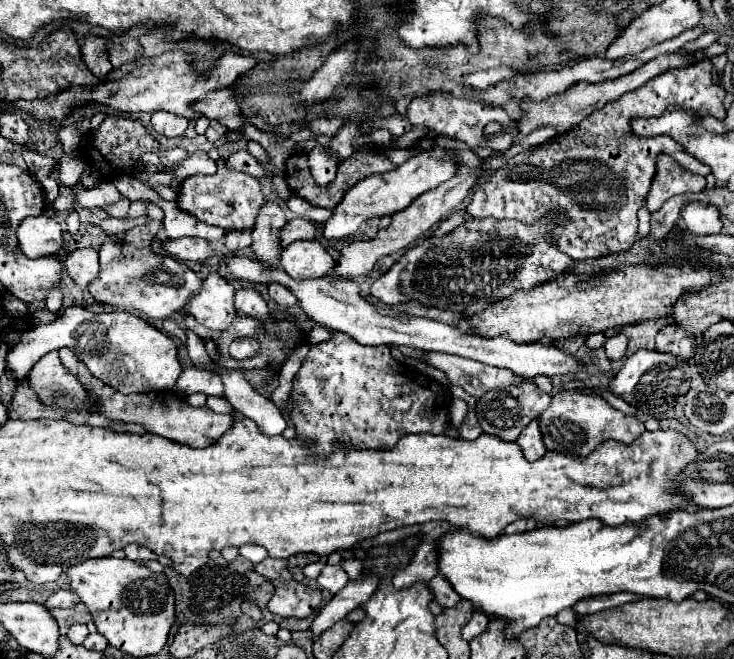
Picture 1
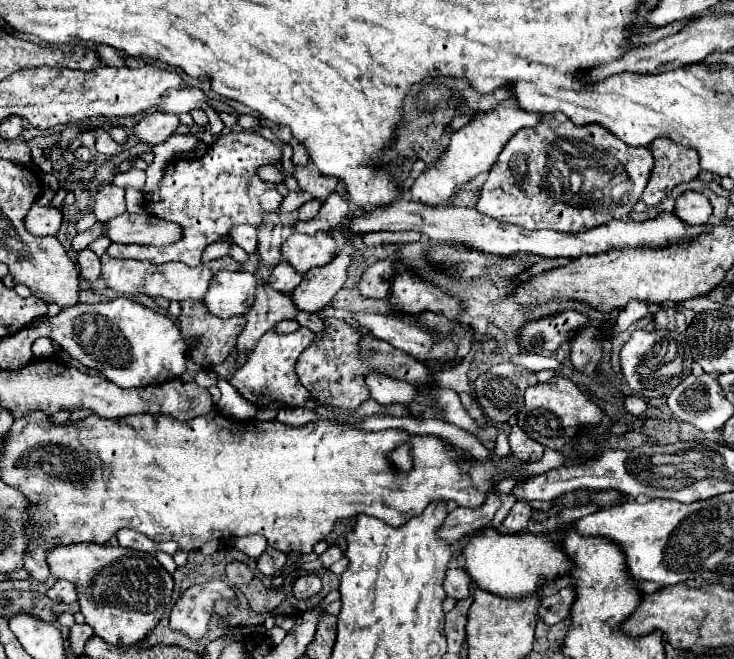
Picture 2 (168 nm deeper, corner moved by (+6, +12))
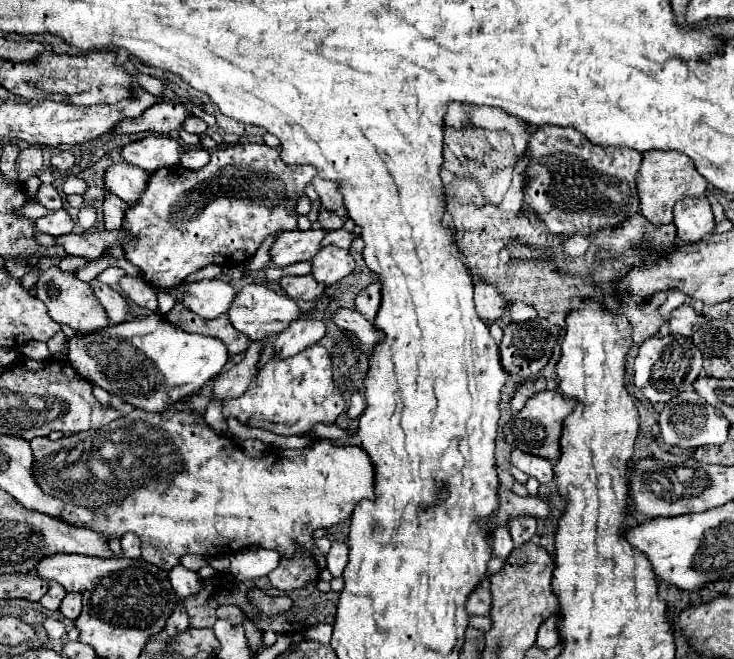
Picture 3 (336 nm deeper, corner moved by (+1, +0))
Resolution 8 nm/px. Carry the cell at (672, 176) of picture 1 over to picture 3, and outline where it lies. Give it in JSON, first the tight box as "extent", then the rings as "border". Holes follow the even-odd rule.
{"extent":[638,152,706,224],"border":[[[644,152],[642,168],[638,172],[638,196],[640,196],[640,210],[652,224],[670,224],[672,222],[672,208],[678,200],[686,198],[700,198],[706,192],[706,180],[694,168],[694,162],[680,152]]]}

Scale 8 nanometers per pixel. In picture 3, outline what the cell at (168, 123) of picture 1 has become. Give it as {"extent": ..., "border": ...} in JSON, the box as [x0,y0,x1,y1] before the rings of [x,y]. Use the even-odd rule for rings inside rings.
{"extent":[120,134,180,172],"border":[[[148,134],[146,138],[124,146],[120,154],[128,164],[140,166],[146,172],[156,172],[158,168],[180,162],[180,144],[170,136]]]}

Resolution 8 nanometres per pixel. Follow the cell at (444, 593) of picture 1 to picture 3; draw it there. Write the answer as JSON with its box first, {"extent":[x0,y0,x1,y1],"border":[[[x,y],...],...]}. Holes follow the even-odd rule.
{"extent":[466,586,490,616],"border":[[[478,586],[466,600],[466,610],[468,614],[476,614],[476,616],[488,616],[490,612],[490,590],[488,588],[482,588]]]}

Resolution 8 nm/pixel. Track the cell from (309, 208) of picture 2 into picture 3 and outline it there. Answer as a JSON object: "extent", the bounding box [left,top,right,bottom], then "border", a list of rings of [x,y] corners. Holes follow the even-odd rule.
{"extent":[318,210,346,230],"border":[[[320,210],[320,214],[318,214],[318,224],[320,224],[322,228],[328,228],[328,230],[338,230],[338,228],[342,228],[344,220],[346,220],[346,218],[340,218],[340,216],[336,216],[334,212],[326,212],[326,210]],[[334,222],[336,222],[336,224],[334,224]],[[324,224],[328,224],[328,226],[324,226]]]}

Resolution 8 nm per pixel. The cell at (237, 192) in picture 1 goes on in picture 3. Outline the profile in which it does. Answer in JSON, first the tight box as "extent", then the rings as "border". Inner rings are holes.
{"extent":[122,144,314,288],"border":[[[266,144],[216,148],[210,162],[200,170],[186,170],[182,166],[160,168],[150,176],[148,188],[140,196],[138,204],[126,210],[124,228],[134,234],[136,240],[122,246],[124,256],[140,268],[142,278],[148,284],[158,288],[174,288],[208,264],[236,266],[250,258],[268,234],[296,228],[296,200],[314,176],[314,166],[284,164],[280,160],[280,148],[270,148]]]}

